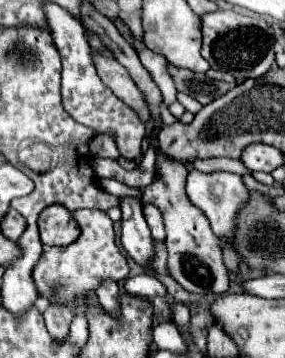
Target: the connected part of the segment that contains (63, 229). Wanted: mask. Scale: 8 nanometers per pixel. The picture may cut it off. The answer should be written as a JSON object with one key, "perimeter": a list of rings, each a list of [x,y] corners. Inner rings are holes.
{"perimeter":[[[60,204],[44,208],[44,212],[38,218],[38,226],[40,226],[42,244],[46,246],[68,246],[80,236],[78,222]]]}

